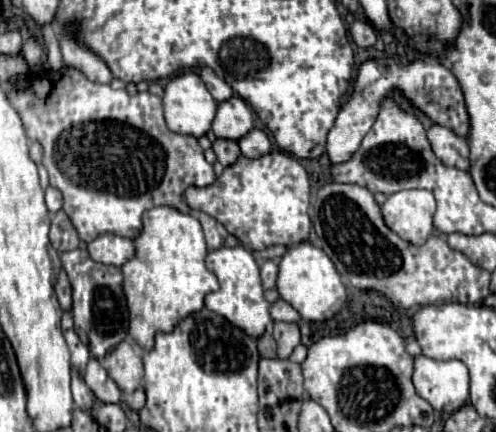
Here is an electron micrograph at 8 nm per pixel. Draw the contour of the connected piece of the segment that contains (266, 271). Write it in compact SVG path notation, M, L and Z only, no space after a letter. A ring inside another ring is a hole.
M267 259L265 265L261 267L261 279L263 279L263 289L273 289L275 287L275 281L277 281L277 265Z

